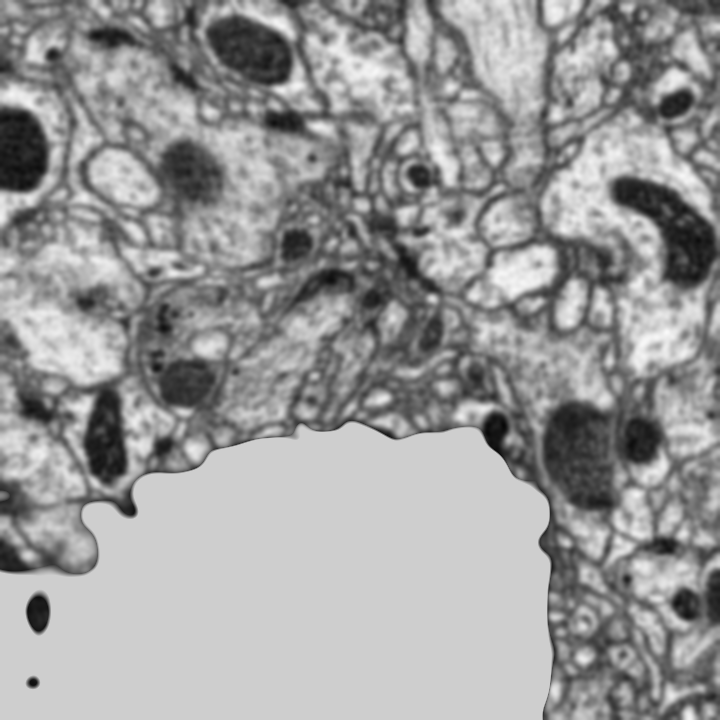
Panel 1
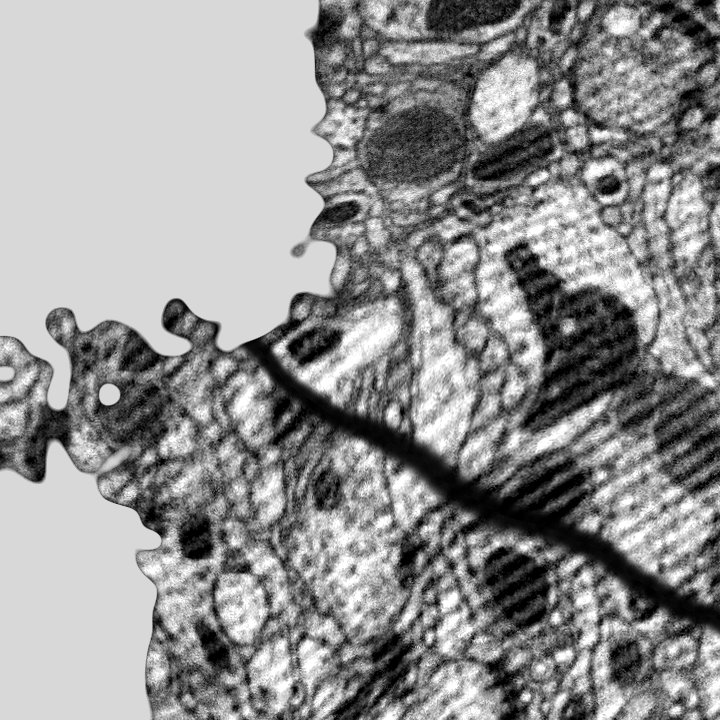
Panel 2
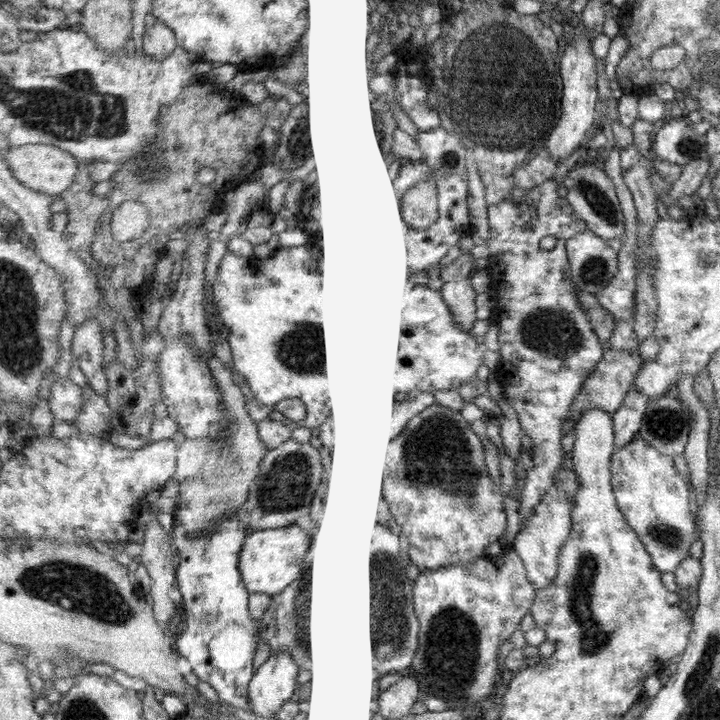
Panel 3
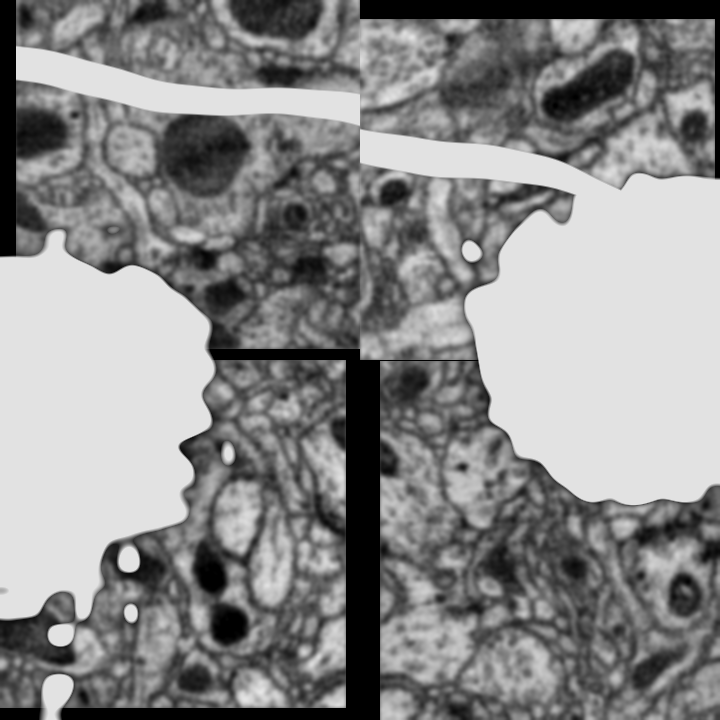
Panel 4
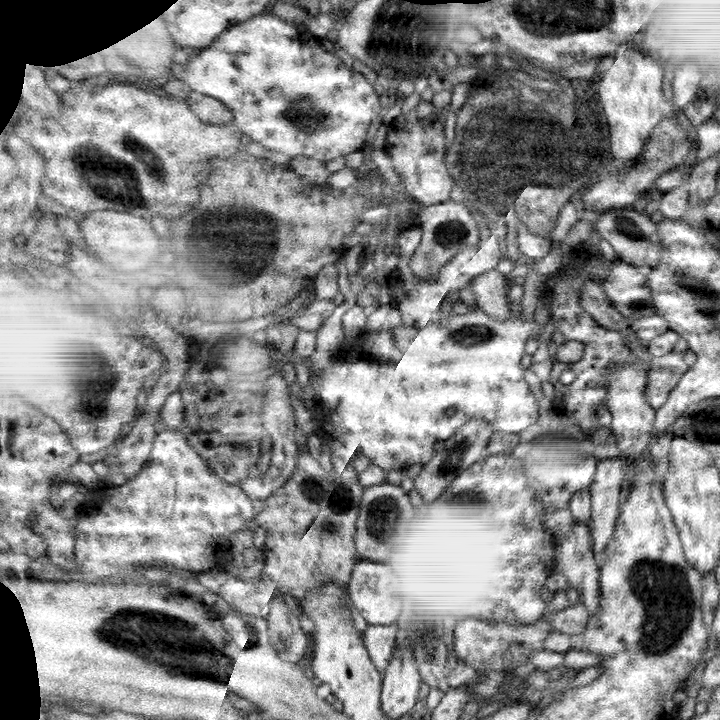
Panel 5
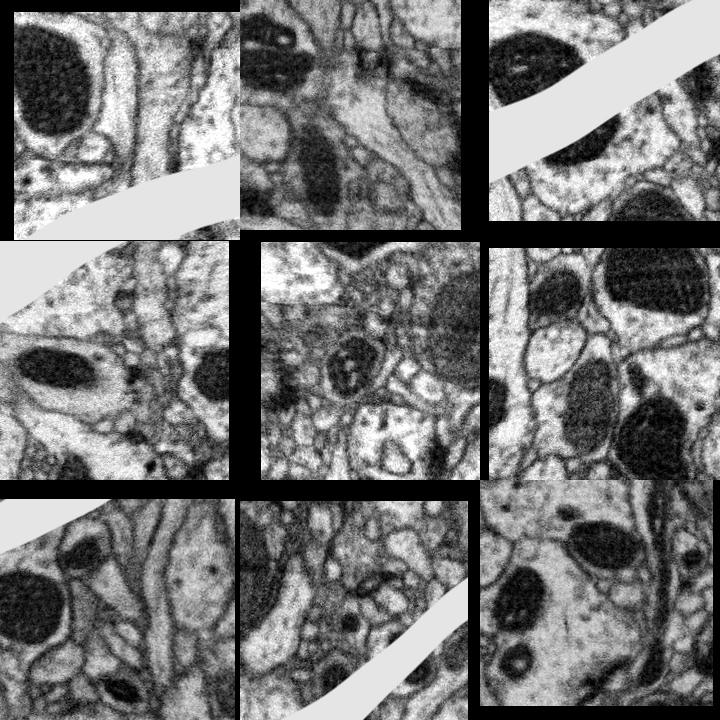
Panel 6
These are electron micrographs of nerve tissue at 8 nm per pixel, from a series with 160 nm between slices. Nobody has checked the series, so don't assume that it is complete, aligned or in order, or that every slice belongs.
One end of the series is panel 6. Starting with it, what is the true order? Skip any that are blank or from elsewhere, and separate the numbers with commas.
6, 3, 5, 2, 4, 1

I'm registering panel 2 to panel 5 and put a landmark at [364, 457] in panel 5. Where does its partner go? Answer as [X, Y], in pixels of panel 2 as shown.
[238, 445]

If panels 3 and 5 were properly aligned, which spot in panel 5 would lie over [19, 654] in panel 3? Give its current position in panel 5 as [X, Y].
[87, 708]

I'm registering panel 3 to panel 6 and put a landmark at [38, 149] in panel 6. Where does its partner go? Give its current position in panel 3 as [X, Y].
[26, 404]

